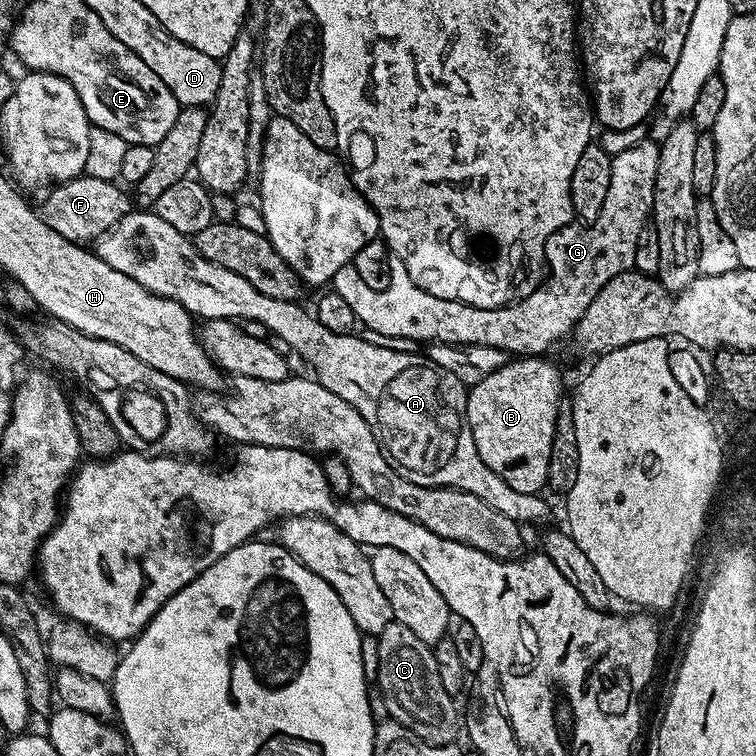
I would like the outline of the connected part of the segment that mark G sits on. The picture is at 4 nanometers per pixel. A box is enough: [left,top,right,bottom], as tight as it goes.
[330,138,660,354]

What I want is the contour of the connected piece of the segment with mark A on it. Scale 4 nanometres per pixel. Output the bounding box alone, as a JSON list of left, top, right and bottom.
[94,210,552,526]

